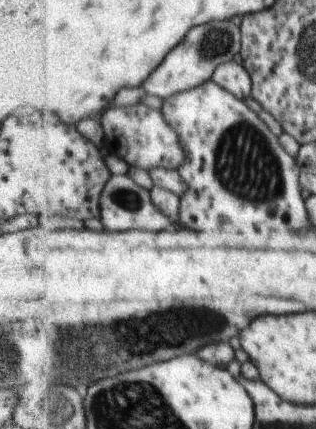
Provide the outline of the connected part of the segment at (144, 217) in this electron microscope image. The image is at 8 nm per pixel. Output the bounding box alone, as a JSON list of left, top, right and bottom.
[100,173,171,231]

